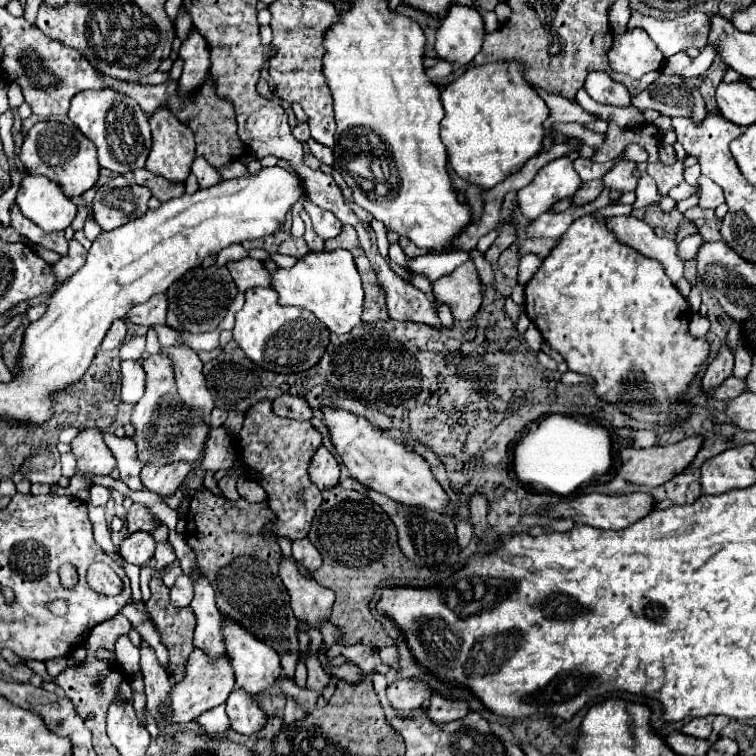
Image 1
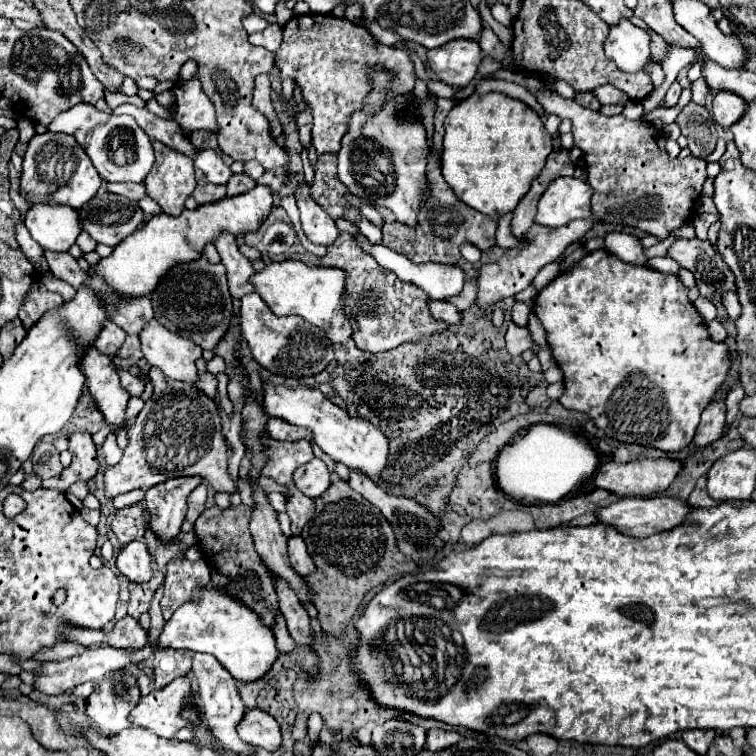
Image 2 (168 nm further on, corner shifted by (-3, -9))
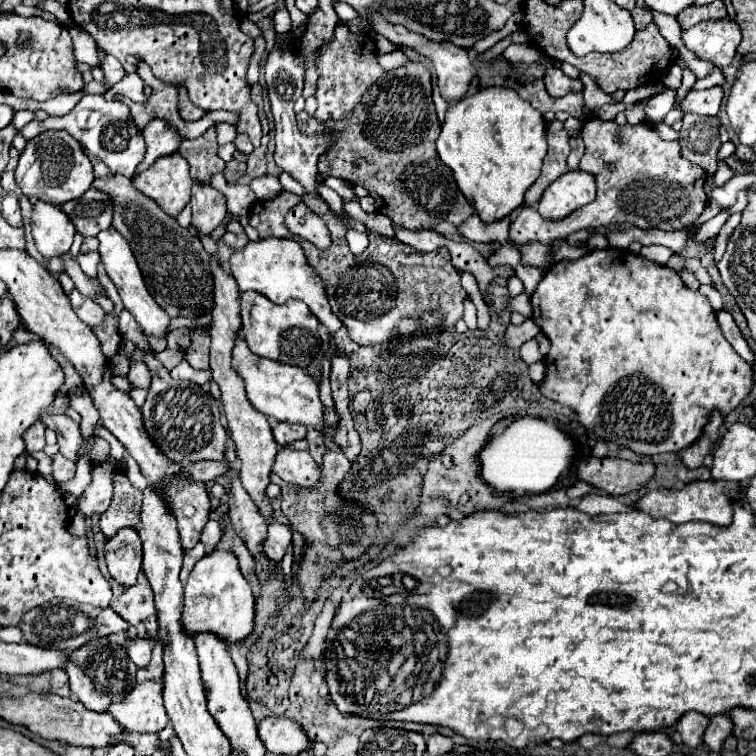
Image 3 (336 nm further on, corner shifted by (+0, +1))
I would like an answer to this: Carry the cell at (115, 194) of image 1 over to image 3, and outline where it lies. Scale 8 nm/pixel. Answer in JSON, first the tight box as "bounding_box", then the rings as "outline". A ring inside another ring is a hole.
{"bounding_box":[61,188,113,236],"outline":[[[89,188],[81,198],[65,202],[61,210],[71,218],[75,230],[83,236],[97,236],[113,222],[113,202],[109,202],[109,196],[103,190]]]}

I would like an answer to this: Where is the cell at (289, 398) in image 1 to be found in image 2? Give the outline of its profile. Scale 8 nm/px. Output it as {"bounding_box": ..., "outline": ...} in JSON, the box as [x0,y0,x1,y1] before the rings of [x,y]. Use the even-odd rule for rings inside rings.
{"bounding_box":[268,420,312,442],"outline":[[[268,420],[268,434],[274,440],[296,442],[296,440],[312,440],[312,432],[308,428],[296,428],[292,424],[284,424],[284,420]]]}

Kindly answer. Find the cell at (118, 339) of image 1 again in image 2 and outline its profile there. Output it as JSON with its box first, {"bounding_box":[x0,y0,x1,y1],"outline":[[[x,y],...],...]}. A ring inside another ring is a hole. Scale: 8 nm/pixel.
{"bounding_box":[94,320,126,356],"outline":[[[104,320],[102,330],[98,332],[94,344],[100,352],[104,352],[108,356],[114,356],[120,350],[120,346],[124,344],[124,336],[126,336],[126,332],[120,326],[112,324],[110,320]]]}

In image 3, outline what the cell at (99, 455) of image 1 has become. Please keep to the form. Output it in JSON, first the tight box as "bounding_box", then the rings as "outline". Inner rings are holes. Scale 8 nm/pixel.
{"bounding_box":[41,414,83,462],"outline":[[[43,414],[41,422],[57,432],[57,444],[61,446],[61,454],[73,462],[79,458],[79,450],[83,446],[83,436],[79,424],[75,424],[65,414]]]}

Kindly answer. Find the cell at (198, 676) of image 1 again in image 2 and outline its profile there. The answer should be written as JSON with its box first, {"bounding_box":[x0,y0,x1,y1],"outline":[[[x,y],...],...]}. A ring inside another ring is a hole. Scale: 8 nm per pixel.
{"bounding_box":[128,676,194,738],"outline":[[[180,676],[166,688],[142,696],[128,720],[134,726],[152,730],[160,738],[174,738],[174,734],[186,726],[184,720],[180,720],[180,704],[184,704],[184,696],[194,700],[192,680],[188,676]]]}

